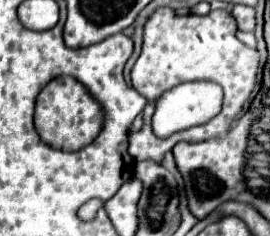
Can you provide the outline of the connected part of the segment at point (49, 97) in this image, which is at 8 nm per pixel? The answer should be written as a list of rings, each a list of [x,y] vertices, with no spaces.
[[[56,77],[52,79],[36,97],[36,113],[34,125],[40,139],[60,151],[78,151],[94,141],[102,127],[102,109],[88,91],[72,77]]]

